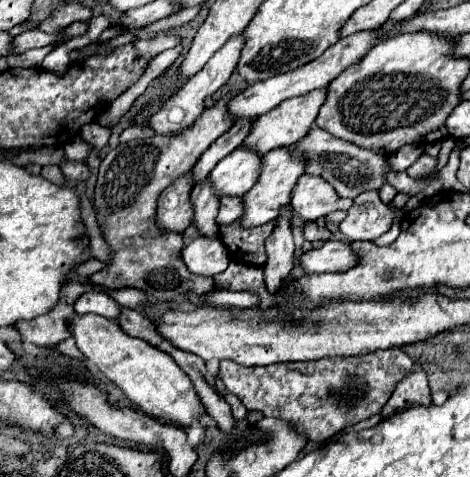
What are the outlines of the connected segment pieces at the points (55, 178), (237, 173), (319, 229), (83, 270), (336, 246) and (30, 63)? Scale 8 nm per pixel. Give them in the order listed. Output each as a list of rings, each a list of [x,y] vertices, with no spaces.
[[[46,165],[42,167],[41,175],[54,182],[54,184],[66,184],[66,180],[60,170],[60,168],[56,165]]]
[[[236,148],[222,158],[210,172],[214,188],[220,196],[244,196],[262,172],[262,156],[254,148]]]
[[[310,222],[304,228],[304,238],[310,242],[316,242],[316,240],[326,242],[326,240],[330,240],[330,230],[326,226],[318,226],[316,222]]]
[[[88,260],[88,262],[84,262],[84,264],[80,264],[80,266],[76,268],[76,274],[88,280],[88,276],[92,276],[92,274],[96,274],[96,272],[100,272],[100,270],[104,270],[104,264],[102,264],[102,262],[98,262],[98,260]]]
[[[330,240],[318,250],[310,250],[300,258],[300,266],[310,274],[348,272],[358,264],[358,254],[348,242]]]
[[[53,46],[33,48],[24,52],[24,54],[18,54],[18,56],[7,56],[6,60],[10,68],[41,67],[44,56],[51,52],[53,48]]]

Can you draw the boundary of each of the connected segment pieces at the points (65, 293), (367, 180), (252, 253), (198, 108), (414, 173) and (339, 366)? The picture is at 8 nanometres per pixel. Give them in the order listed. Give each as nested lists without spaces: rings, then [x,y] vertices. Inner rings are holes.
[[[74,280],[68,282],[62,288],[62,296],[60,296],[56,308],[52,308],[50,312],[42,314],[42,316],[36,316],[32,320],[22,320],[16,324],[22,340],[30,342],[38,348],[54,348],[62,340],[66,340],[70,336],[66,322],[74,314],[76,298],[82,294],[84,294],[82,284],[78,284]]]
[[[314,126],[308,132],[308,136],[304,140],[300,140],[300,144],[296,146],[296,152],[306,156],[306,160],[308,160],[306,172],[328,180],[336,188],[338,196],[342,196],[342,198],[356,198],[360,192],[382,188],[386,184],[386,172],[390,172],[390,162],[384,154],[378,154],[374,150],[356,146],[352,142],[334,138],[332,134],[328,134],[326,130],[322,130],[318,126]]]
[[[234,220],[232,224],[220,226],[220,240],[224,240],[230,258],[234,262],[242,262],[248,266],[264,266],[266,264],[266,252],[264,252],[264,240],[272,234],[276,228],[276,220],[260,226],[260,228],[244,228],[242,220]]]
[[[244,32],[234,34],[234,36],[216,52],[216,56],[212,56],[212,60],[208,60],[208,64],[206,64],[198,74],[194,74],[192,80],[188,80],[188,82],[162,106],[162,110],[158,110],[156,114],[150,116],[148,124],[150,124],[158,134],[176,134],[176,132],[182,132],[184,128],[192,126],[192,122],[196,120],[196,116],[200,116],[200,112],[204,110],[204,98],[206,98],[206,96],[212,96],[222,84],[226,84],[228,78],[232,76],[232,72],[236,70],[242,48],[244,48]]]
[[[422,154],[410,168],[408,168],[408,176],[412,178],[418,178],[418,176],[424,176],[424,174],[430,174],[432,170],[436,168],[436,160],[428,154]]]
[[[400,348],[376,350],[362,356],[350,358],[322,358],[312,362],[284,362],[272,366],[240,366],[232,360],[220,362],[220,378],[224,386],[238,396],[238,400],[246,406],[246,410],[260,410],[264,416],[282,418],[294,422],[296,430],[304,430],[310,438],[310,444],[320,446],[330,440],[334,434],[374,416],[384,408],[388,398],[392,396],[396,384],[414,368],[410,356]]]

